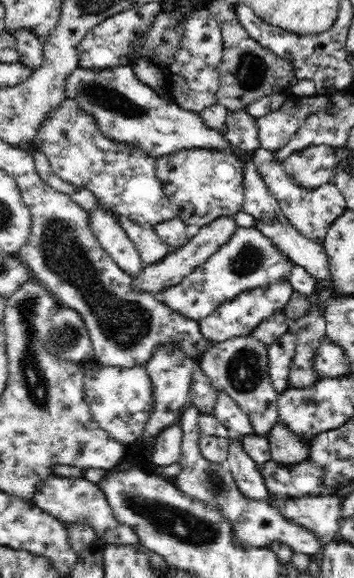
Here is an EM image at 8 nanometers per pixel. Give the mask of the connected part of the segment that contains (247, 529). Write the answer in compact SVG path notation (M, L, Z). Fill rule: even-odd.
M191 403L186 404L182 410L181 417L178 418L178 425L182 425L182 448L183 452L179 461L180 474L176 476L177 488L188 497L199 500L204 504L210 504L220 511L220 515L232 523L235 540L249 548L268 547L272 542L282 542L287 544L294 552L308 554L311 557L319 553L322 544L314 533L306 528L287 521L279 514L279 511L272 508L267 500L254 500L243 496L239 492L236 482L233 480L232 472L226 464L212 464L201 454L199 450L199 440L202 435L198 426L198 417L201 412Z

